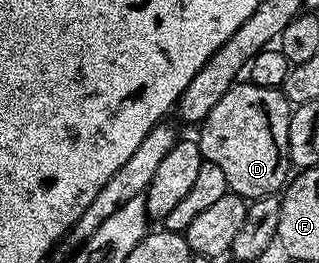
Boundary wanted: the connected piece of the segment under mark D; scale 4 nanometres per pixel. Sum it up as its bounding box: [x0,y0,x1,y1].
[196,81,291,201]

